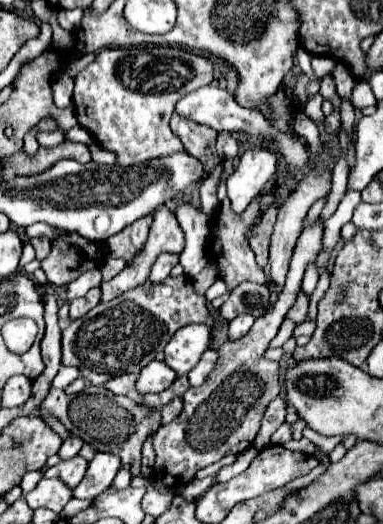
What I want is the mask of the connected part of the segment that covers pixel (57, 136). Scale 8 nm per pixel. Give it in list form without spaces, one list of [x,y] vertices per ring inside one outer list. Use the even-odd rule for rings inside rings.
[[[61,130],[48,133],[46,139],[42,139],[42,132],[37,134],[37,140],[41,146],[52,147],[64,141],[65,133]]]

